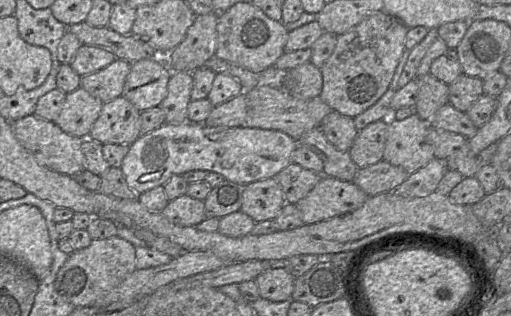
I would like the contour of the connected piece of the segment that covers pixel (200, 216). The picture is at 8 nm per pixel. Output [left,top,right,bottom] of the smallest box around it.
[160,194,206,227]

